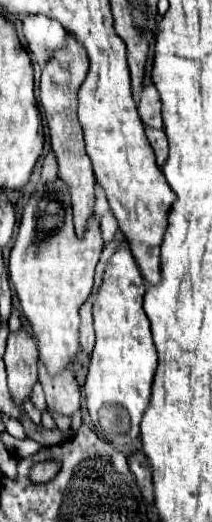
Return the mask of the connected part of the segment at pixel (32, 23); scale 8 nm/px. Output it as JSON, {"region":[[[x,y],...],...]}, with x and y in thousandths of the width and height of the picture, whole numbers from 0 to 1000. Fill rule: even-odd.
{"region":[[[123,31],[113,34],[113,69],[132,80],[142,107],[189,123],[217,126],[236,115],[236,103],[264,92],[302,88],[311,57],[283,42],[226,34],[226,31]]]}

